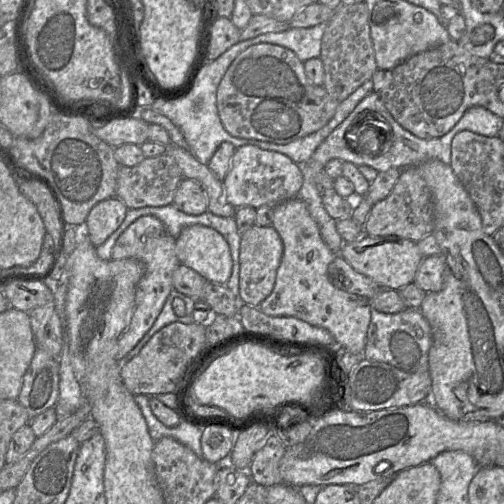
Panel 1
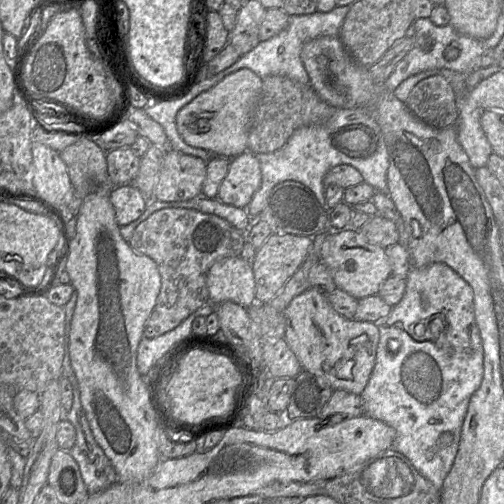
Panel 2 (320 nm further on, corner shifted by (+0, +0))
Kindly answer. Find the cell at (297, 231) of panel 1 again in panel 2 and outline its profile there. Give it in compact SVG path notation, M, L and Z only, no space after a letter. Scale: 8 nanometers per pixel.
M311 288L290 302L283 317L283 340L297 357L303 371L325 379L333 390L362 395L376 361L379 329L375 323L342 317L333 309L327 295Z

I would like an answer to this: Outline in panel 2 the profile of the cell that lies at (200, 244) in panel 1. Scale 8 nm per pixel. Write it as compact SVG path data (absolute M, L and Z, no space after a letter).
M239 256L215 262L207 272L206 284L212 305L232 302L248 308L255 303L252 266Z

